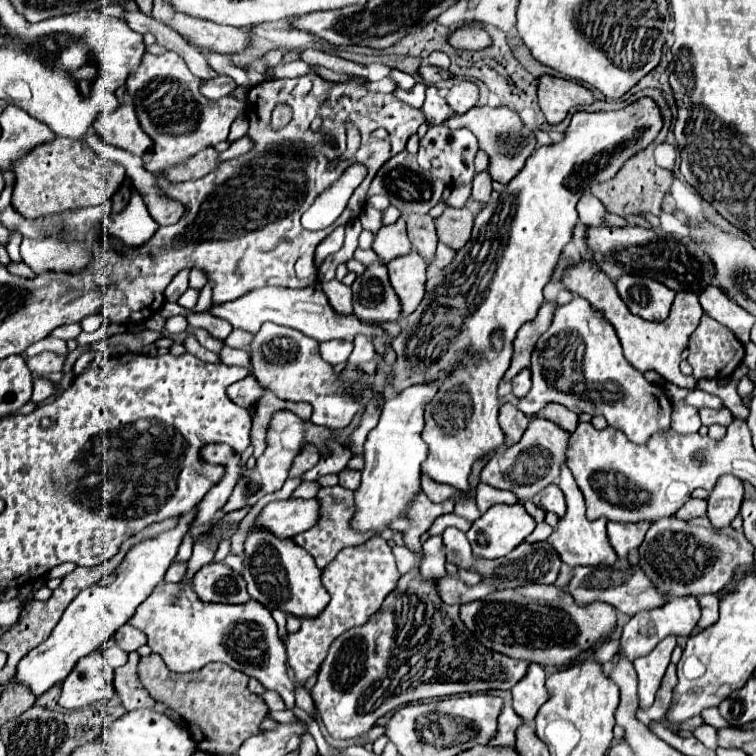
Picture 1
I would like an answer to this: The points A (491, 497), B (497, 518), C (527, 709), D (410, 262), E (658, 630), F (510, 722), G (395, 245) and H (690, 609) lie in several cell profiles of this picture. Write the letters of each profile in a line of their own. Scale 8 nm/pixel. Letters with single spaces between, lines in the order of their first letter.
A
B
C
D
E H
F
G

